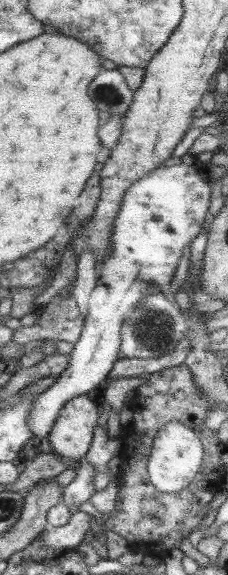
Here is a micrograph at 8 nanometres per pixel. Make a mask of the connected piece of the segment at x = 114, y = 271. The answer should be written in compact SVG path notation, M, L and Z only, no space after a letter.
M183 163L172 166L162 165L142 179L135 181L126 190L120 212L114 218L111 251L96 271L97 281L90 292L88 314L84 318L79 338L73 343L67 366L57 375L55 381L33 401L34 411L30 413L30 430L34 431L36 440L46 439L46 435L49 435L50 430L53 429L54 423L68 400L95 392L97 387L106 380L120 355L120 333L124 317L134 307L137 307L138 301L160 291L160 287L172 279L172 273L175 271L178 258L182 255L183 247L190 243L198 232L202 231L202 215L208 207L208 199L210 199L210 187L206 183L200 183L200 175L196 167L186 167Z

